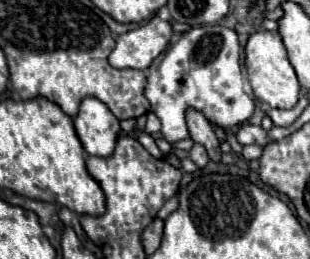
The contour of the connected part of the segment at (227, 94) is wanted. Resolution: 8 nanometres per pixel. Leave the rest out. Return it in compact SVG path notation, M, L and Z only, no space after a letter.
M203 25L203 27L189 29L185 33L175 33L167 51L151 63L147 85L145 85L145 97L151 103L151 111L161 119L161 135L169 143L177 143L189 137L187 109L195 109L203 113L211 125L217 125L221 129L241 127L253 117L257 107L253 95L245 91L245 77L239 67L239 49L241 49L239 37L233 29L223 25Z

